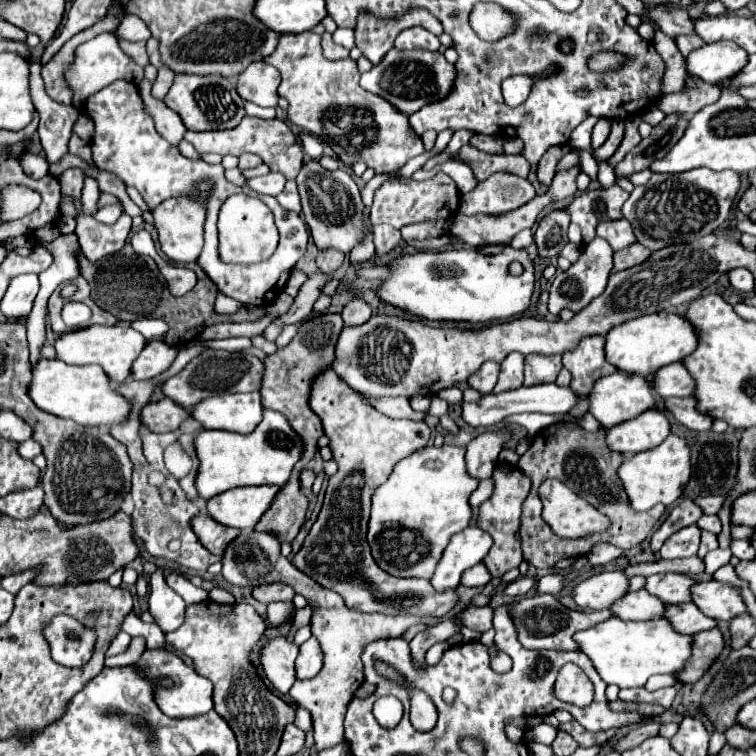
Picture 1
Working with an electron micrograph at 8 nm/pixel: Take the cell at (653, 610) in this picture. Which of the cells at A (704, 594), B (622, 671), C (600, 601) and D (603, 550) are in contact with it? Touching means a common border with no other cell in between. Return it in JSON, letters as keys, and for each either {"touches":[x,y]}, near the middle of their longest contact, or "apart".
{"A":"apart","B":{"touches":[635,620]},"C":{"touches":[615,599]},"D":"apart"}

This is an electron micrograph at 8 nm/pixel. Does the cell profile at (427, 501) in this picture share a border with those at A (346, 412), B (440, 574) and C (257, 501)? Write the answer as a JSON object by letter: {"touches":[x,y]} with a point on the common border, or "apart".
{"A":{"touches":[368,522]},"B":{"touches":[444,548]},"C":"apart"}

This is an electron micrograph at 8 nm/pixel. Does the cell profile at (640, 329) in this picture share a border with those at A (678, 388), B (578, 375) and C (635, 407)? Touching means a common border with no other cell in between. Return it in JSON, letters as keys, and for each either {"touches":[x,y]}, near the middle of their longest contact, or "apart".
{"A":{"touches":[665,365]},"B":{"touches":[605,357]},"C":{"touches":[634,373]}}

